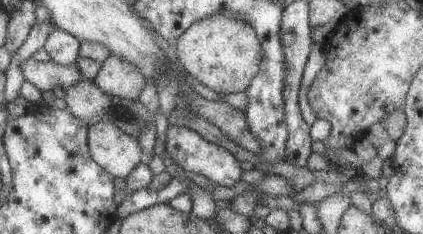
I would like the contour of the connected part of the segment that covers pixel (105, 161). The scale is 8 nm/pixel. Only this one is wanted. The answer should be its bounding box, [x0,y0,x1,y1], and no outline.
[86,122,145,179]

